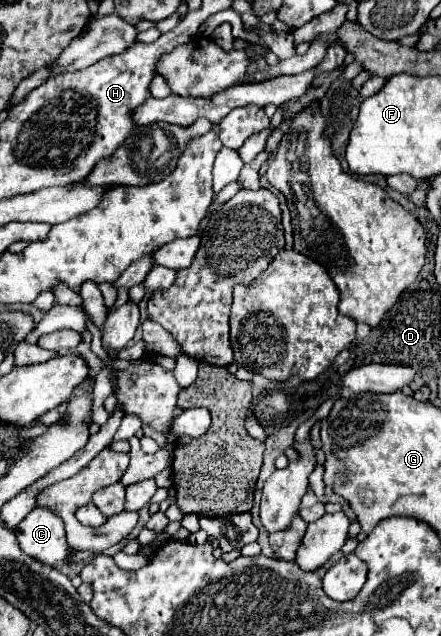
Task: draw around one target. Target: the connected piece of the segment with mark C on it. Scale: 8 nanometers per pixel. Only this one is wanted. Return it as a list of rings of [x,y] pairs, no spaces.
[[[32,509],[26,519],[18,523],[16,537],[20,541],[20,549],[44,565],[58,567],[66,561],[68,543],[64,523],[58,521],[50,509]]]

